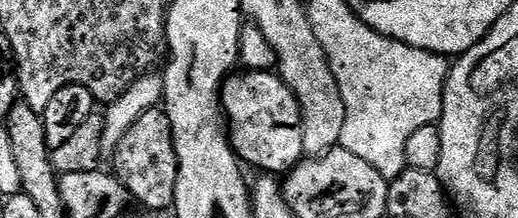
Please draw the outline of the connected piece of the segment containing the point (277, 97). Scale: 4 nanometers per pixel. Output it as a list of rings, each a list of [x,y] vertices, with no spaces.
[[[244,70],[241,73],[241,76],[229,75],[220,90],[220,106],[226,117],[232,149],[249,169],[261,168],[259,171],[264,174],[287,174],[305,159],[302,146],[302,110],[298,106],[298,98],[294,98],[290,86],[286,86],[275,71]]]

